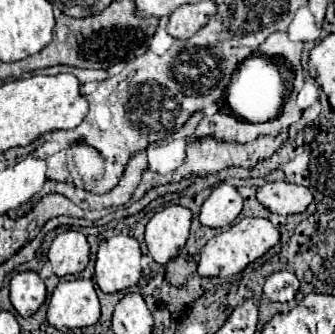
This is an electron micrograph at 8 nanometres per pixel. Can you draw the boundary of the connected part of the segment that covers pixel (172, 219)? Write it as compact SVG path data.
M170 205L158 211L146 225L146 245L150 257L164 265L180 253L188 239L192 211L182 205Z

